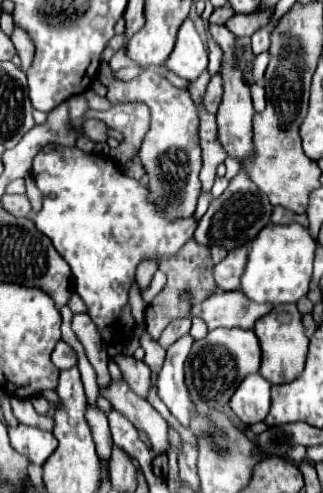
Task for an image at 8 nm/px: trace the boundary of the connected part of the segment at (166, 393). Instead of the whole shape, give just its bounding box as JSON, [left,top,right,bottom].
[158,336,196,428]

